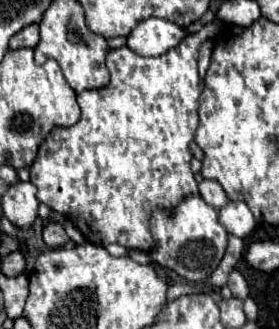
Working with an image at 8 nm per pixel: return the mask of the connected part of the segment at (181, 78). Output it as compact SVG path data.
M221 20L212 21L206 24L195 35L189 35L185 37L177 47L173 47L173 51L167 51L165 55L159 55L159 57L141 57L137 53L133 53L129 47L121 47L121 49L111 49L109 55L107 55L107 69L111 73L111 81L107 87L103 89L93 89L93 91L83 91L79 93L77 101L79 101L79 107L81 107L81 119L71 125L71 127L55 127L49 137L41 143L39 147L39 153L37 153L37 159L35 163L31 165L29 173L31 173L31 183L37 187L37 199L45 205L49 205L51 209L63 213L65 217L69 217L73 221L73 225L83 233L83 237L93 243L93 245L101 245L101 247L107 247L109 243L119 243L127 249L139 249L139 251L145 251L149 253L153 247L155 247L155 239L149 231L149 219L153 215L153 209L161 207L161 209L175 209L185 197L189 195L197 195L199 189L197 189L197 181L195 181L195 175L191 173L191 141L195 137L195 129L197 129L197 99L199 99L199 93L201 93L201 79L199 79L199 71L197 71L197 51L199 51L199 45L201 45L209 37L213 38L215 34L223 27Z

